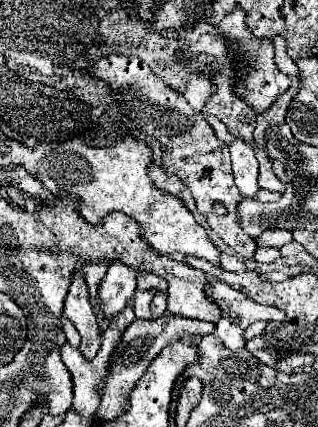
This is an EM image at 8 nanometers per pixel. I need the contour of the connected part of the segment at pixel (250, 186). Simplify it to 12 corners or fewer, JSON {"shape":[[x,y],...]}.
{"shape":[[235,138],[229,150],[235,184],[255,198],[257,158],[251,144]]}

